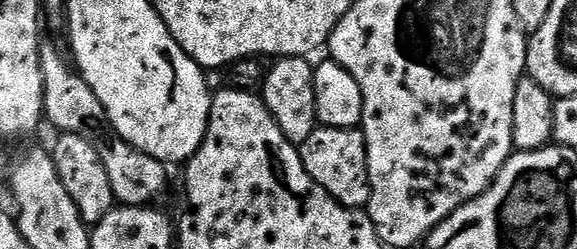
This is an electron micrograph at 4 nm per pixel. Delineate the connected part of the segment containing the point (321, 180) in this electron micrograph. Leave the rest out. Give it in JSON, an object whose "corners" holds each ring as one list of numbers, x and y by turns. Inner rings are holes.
{"corners":[[314,127,313,133,300,145,299,151,307,174,311,174,311,178,319,186,323,186,323,190,327,190,330,196,334,196,341,204,347,208,364,209,369,203,369,159,367,158,367,146,365,145,364,131,357,128,322,128]]}

